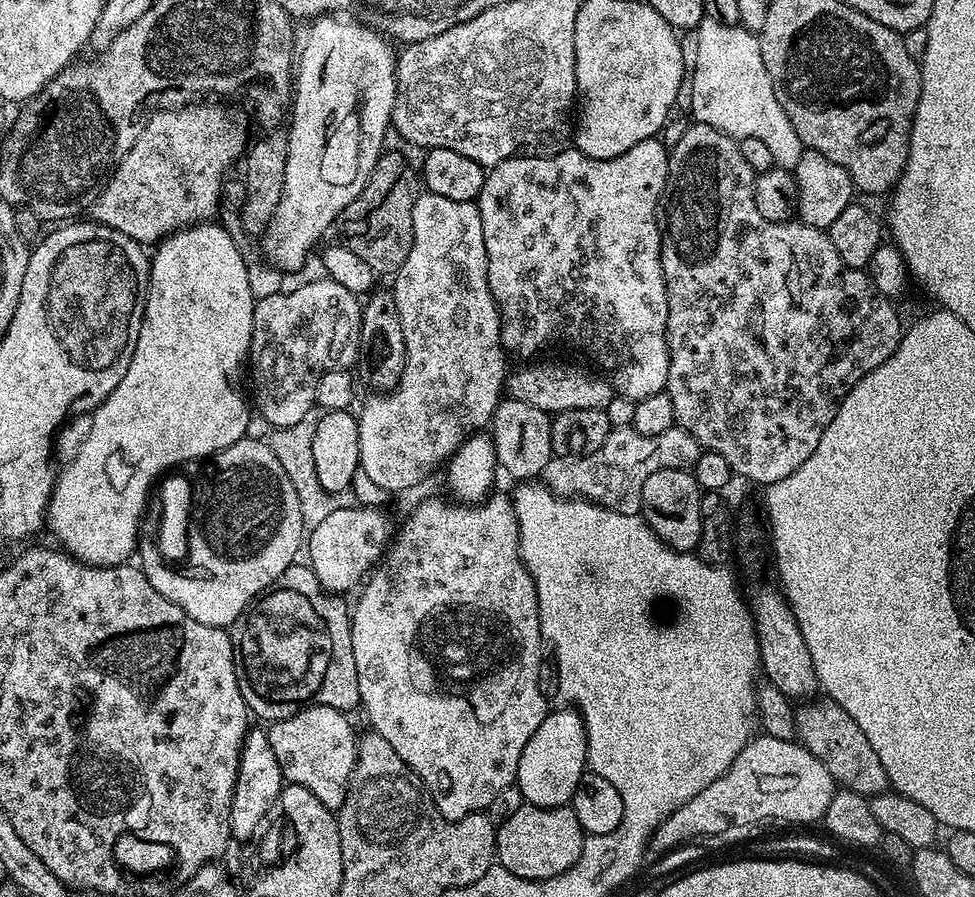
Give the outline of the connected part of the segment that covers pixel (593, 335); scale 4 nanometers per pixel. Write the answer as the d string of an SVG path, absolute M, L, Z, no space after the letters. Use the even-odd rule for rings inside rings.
M653 138L638 142L638 146L630 146L626 154L618 154L618 158L609 160L595 160L586 154L575 150L565 150L557 152L554 156L511 156L508 160L503 160L500 164L495 164L493 168L487 169L484 185L478 197L478 207L482 214L482 234L486 238L486 258L488 259L488 281L490 282L490 294L496 303L496 309L500 312L500 340L504 344L505 353L512 356L528 356L524 358L536 358L543 348L548 348L551 344L564 343L566 347L573 348L576 352L581 352L584 356L589 356L597 364L599 371L603 373L615 395L625 396L631 400L638 401L642 398L650 398L650 394L658 394L665 391L668 386L668 343L666 342L666 318L668 317L668 299L666 298L666 282L662 274L662 262L660 261L660 222L658 219L658 209L660 207L660 196L666 186L668 177L668 154L669 145L663 144L663 139Z

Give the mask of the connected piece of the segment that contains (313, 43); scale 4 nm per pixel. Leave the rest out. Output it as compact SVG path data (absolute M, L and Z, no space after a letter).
M329 14L319 17L311 25L312 29L308 32L308 41L303 41L302 47L298 52L298 63L294 68L294 95L290 101L290 123L287 125L288 133L288 157L286 158L286 182L282 190L282 198L278 202L278 206L274 210L274 214L270 218L268 228L265 230L262 243L264 243L264 256L276 268L285 268L286 271L292 272L295 268L300 268L308 260L308 255L312 252L312 247L319 242L324 236L324 231L328 227L335 225L340 219L342 210L346 210L346 206L350 206L350 202L354 202L354 198L358 198L358 194L362 194L362 190L366 186L366 182L370 178L370 174L374 170L374 166L378 162L380 153L385 151L384 135L390 132L392 122L392 111L394 110L394 102L396 101L396 57L397 53L392 52L393 45L376 29L361 24L356 18L341 18L336 14Z

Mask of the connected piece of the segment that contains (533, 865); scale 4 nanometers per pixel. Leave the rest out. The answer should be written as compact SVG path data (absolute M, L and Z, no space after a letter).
M521 803L496 829L496 857L499 867L527 880L549 880L560 876L581 857L586 833L571 805L538 807Z

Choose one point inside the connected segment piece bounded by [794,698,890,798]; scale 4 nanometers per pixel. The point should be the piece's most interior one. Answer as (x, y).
(825, 730)

